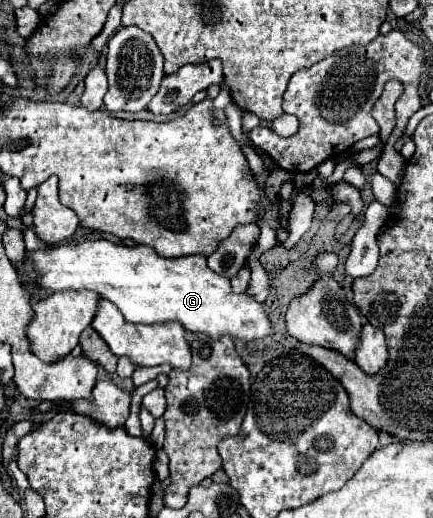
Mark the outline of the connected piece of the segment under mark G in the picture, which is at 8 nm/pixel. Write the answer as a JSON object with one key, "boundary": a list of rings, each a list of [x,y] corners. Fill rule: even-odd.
{"boundary":[[[107,239],[99,241],[83,241],[83,243],[65,243],[57,247],[49,247],[43,251],[27,253],[27,259],[33,263],[33,271],[37,275],[37,285],[45,291],[95,291],[109,299],[129,323],[143,323],[143,325],[159,325],[177,321],[191,333],[209,335],[213,339],[221,339],[229,335],[231,339],[241,341],[257,341],[271,335],[271,317],[265,313],[265,303],[259,303],[249,293],[233,293],[231,283],[227,277],[211,271],[207,267],[205,257],[189,255],[179,259],[165,259],[155,253],[155,249],[137,245],[113,245]]]}

